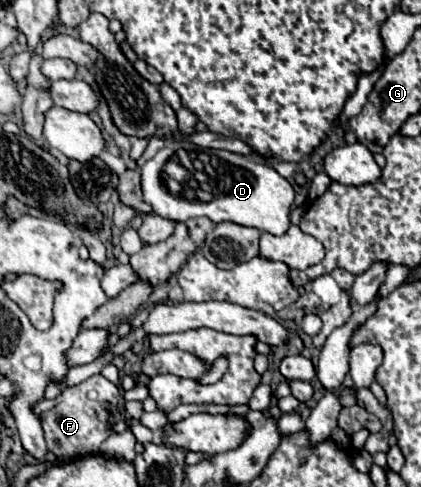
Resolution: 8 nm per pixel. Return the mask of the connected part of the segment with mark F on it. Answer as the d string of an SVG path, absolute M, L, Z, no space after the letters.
M95 374L85 382L65 388L61 396L53 400L43 400L35 406L35 414L41 418L41 426L45 432L47 450L57 458L79 458L91 456L99 452L99 446L111 434L113 408L119 404L119 388L109 382L105 376Z

